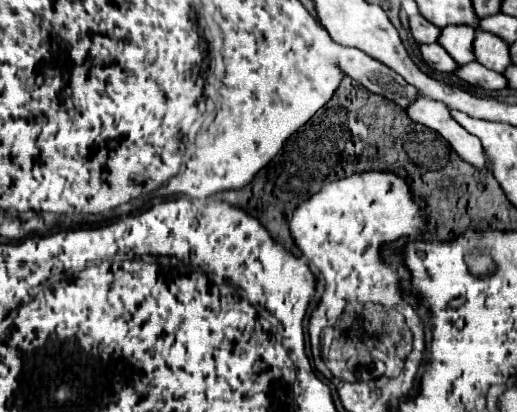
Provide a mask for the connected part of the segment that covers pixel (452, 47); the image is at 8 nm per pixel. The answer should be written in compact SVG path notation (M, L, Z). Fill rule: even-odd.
M448 26L448 28L442 28L438 42L448 50L448 54L458 64L470 64L470 62L476 62L476 58L472 56L474 32L476 30L468 26Z

